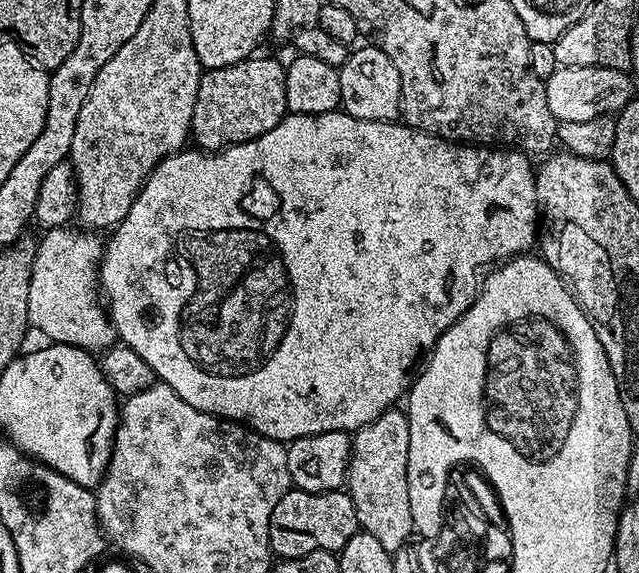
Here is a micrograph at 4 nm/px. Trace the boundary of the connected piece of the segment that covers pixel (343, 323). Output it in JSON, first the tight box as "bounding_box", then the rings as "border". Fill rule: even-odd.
{"bounding_box":[99,110,539,442],"border":[[[338,110],[336,112],[324,112],[318,116],[287,114],[279,122],[279,126],[275,126],[275,130],[267,130],[267,134],[249,140],[246,144],[232,144],[229,148],[222,148],[218,153],[204,150],[189,151],[182,150],[171,154],[166,160],[155,166],[155,170],[145,179],[145,183],[141,185],[141,189],[137,192],[131,210],[127,210],[127,214],[123,217],[121,223],[112,229],[111,235],[113,237],[107,240],[101,253],[99,284],[103,289],[103,300],[107,305],[113,327],[117,329],[120,343],[124,347],[135,350],[135,354],[139,354],[139,358],[143,358],[143,362],[147,362],[147,366],[151,366],[154,377],[160,383],[167,385],[171,390],[175,390],[175,394],[179,394],[179,398],[183,398],[183,402],[195,406],[195,410],[206,412],[212,416],[219,416],[223,420],[244,424],[246,428],[252,428],[260,436],[266,436],[272,440],[288,442],[304,436],[327,434],[328,432],[348,432],[352,434],[357,429],[370,424],[375,418],[379,418],[379,414],[390,411],[396,405],[393,403],[400,396],[402,399],[406,395],[411,384],[411,373],[418,367],[422,357],[437,345],[437,339],[473,304],[479,287],[477,268],[483,267],[484,264],[497,266],[504,261],[512,260],[515,256],[528,253],[532,249],[529,247],[532,244],[534,247],[539,240],[539,205],[537,202],[535,164],[534,161],[529,161],[532,159],[520,150],[506,150],[501,146],[474,146],[443,140],[439,136],[432,136],[430,132],[420,132],[418,128],[410,128],[404,122],[367,122],[354,116],[348,116],[344,110]]]}

